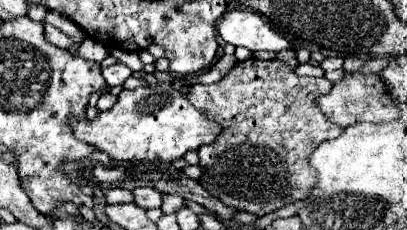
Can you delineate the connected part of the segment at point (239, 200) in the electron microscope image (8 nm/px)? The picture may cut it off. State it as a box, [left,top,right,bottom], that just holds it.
[188,59,342,213]

